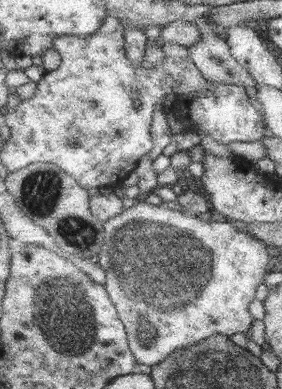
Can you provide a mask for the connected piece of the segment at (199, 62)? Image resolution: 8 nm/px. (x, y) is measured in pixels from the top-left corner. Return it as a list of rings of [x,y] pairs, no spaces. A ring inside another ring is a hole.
[[[199,17],[194,22],[203,37],[189,48],[190,58],[207,78],[207,82],[257,88],[258,81],[233,57],[228,41],[213,32],[207,18]]]

